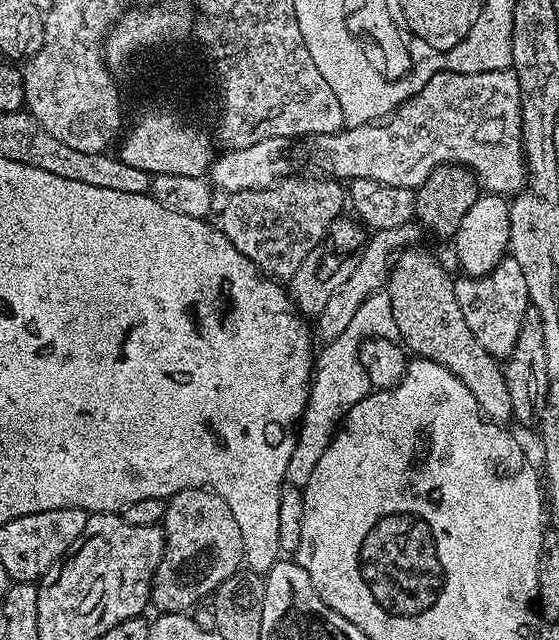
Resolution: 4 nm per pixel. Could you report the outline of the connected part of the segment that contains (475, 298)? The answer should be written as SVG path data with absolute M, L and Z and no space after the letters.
M507 256L498 261L492 272L455 277L454 291L460 312L464 312L464 321L468 323L472 336L476 336L480 348L496 359L509 358L512 348L516 346L516 336L520 334L522 318L530 306L528 283L524 281L524 272L520 272L520 264Z

